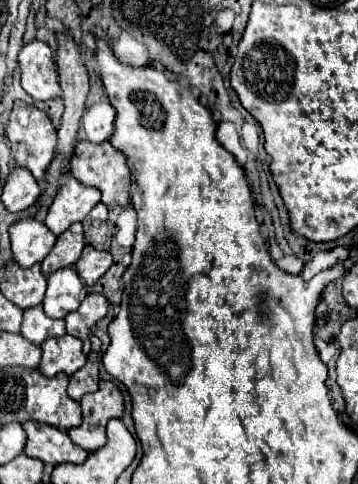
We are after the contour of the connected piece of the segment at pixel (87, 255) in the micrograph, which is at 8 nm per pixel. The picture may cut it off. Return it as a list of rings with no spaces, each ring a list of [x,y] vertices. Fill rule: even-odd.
[[[86,245],[80,261],[76,263],[76,271],[86,285],[94,285],[110,269],[110,265],[112,265],[110,251],[98,251]]]

